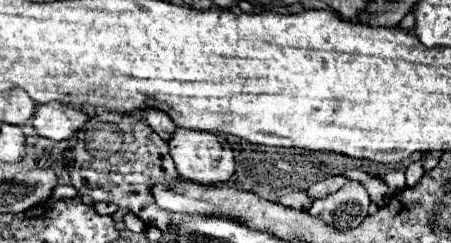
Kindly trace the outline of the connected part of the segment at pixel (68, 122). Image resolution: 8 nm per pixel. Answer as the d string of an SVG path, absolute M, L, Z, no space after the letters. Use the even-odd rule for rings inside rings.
M50 101L46 105L38 105L32 127L38 137L64 141L74 137L78 129L86 125L86 121L88 121L88 115L84 115L82 111L62 105L60 101Z

